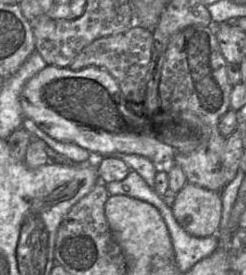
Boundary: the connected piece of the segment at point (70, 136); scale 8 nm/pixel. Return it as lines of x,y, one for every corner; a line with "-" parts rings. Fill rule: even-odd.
47,65
26,82
20,95
20,104
24,116
33,120
47,135
57,141
77,144
92,156
137,154
147,157
160,169
169,169
176,155
189,154
202,142
202,132
197,123
189,123
163,110
150,116
130,111
115,79
105,69
95,66
73,71
69,67

